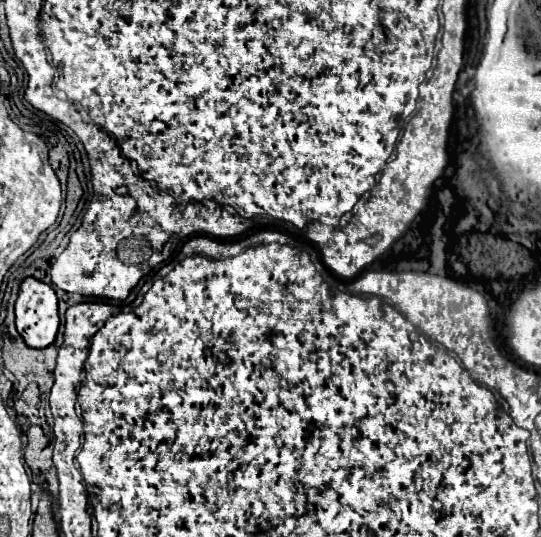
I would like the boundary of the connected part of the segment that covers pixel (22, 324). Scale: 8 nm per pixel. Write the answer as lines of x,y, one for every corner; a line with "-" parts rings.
28,277
16,299
16,329
24,343
34,349
48,347
58,331
58,299
50,285

